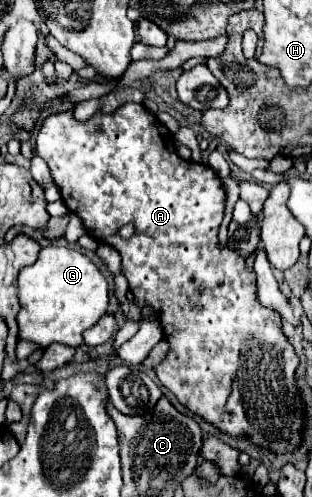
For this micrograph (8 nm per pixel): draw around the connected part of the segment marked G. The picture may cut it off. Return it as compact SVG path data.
M66 246L42 248L38 260L18 276L18 336L36 342L40 348L48 348L52 342L78 348L82 332L96 326L106 314L108 294L110 286L104 274L86 254Z

